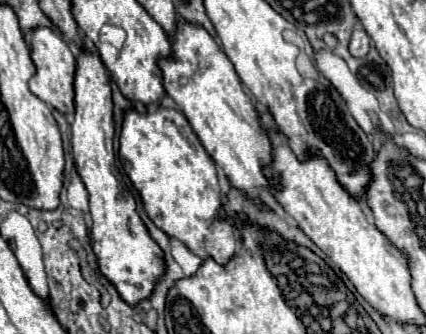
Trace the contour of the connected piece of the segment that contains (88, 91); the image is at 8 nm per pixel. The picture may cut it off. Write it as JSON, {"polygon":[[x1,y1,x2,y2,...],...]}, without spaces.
{"polygon":[[85,50,77,58,75,120,71,124,71,144,77,174,81,176,89,192,89,214,93,220,89,240,97,256,101,274,115,286,123,302,127,302,129,306,137,306,139,302,151,298,157,282,167,270,167,264,163,250,151,238,141,216,137,214,133,190,127,186,125,178,121,176,115,164,113,138,115,122,107,70,97,54]]}

